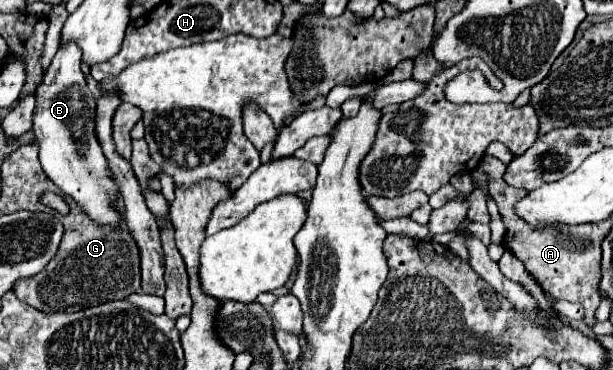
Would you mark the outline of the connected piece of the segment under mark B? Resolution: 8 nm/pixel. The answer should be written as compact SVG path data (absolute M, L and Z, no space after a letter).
M64 42L60 44L56 56L52 58L52 64L46 68L44 72L44 80L36 90L36 110L34 110L34 136L36 136L36 144L40 146L40 164L44 168L44 172L48 174L48 178L68 196L72 196L80 208L96 222L100 224L118 224L120 220L120 212L112 206L112 202L120 202L122 206L122 198L120 192L116 188L116 184L110 178L110 172L106 168L106 158L102 154L102 146L96 140L96 130L94 130L94 114L96 114L96 100L84 80L84 74L80 70L80 48L76 46L76 42Z

